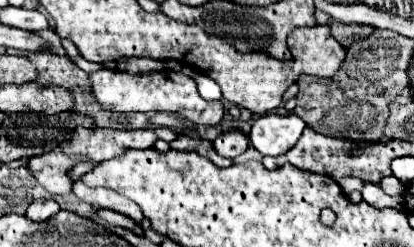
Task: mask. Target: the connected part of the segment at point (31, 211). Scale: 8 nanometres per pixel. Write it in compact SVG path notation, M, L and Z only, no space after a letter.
M38 199L32 201L26 209L26 217L34 219L34 221L46 221L50 217L54 217L60 211L58 204L52 199Z

